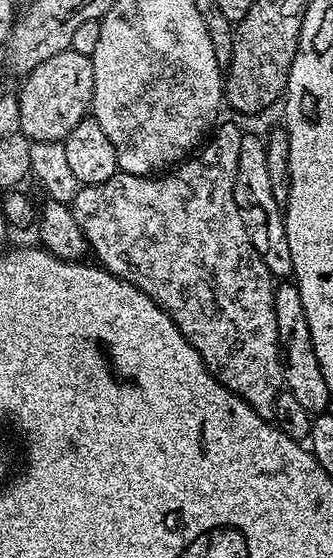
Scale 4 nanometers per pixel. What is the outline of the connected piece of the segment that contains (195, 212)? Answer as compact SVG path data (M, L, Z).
M219 123L213 129L212 135L201 145L197 154L191 155L189 159L179 163L173 170L167 171L165 174L151 174L149 176L137 176L136 174L117 171L112 178L108 178L108 182L79 187L72 207L76 222L80 222L80 230L84 230L86 235L89 251L98 255L97 263L105 268L107 272L119 276L124 282L134 284L154 304L162 308L170 316L175 326L178 327L180 334L198 351L206 371L215 380L220 381L229 392L234 392L245 404L252 406L254 412L269 417L274 411L274 403L278 393L283 391L284 388L284 365L278 346L278 327L276 326L276 310L274 309L276 284L270 275L268 266L264 266L264 262L260 258L260 254L256 254L252 242L248 242L244 222L240 222L240 214L234 201L236 162L240 158L240 142L244 133L237 123L221 124Z

